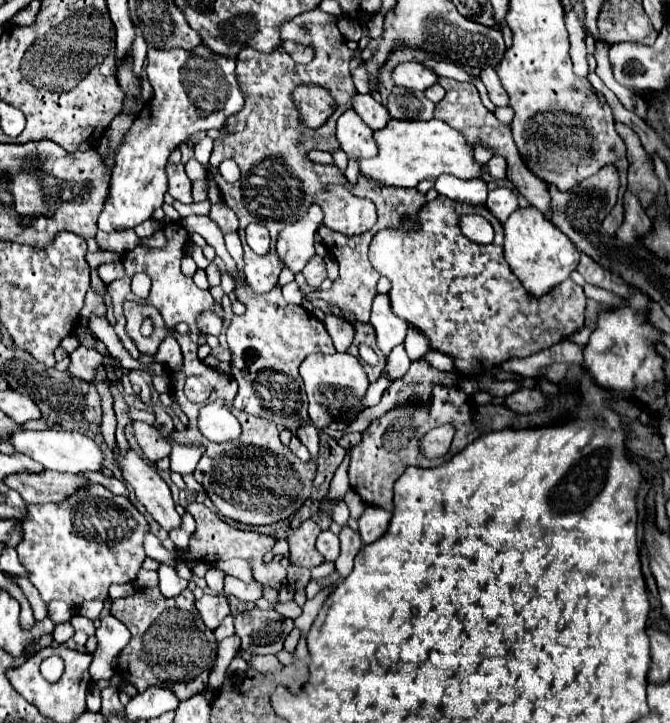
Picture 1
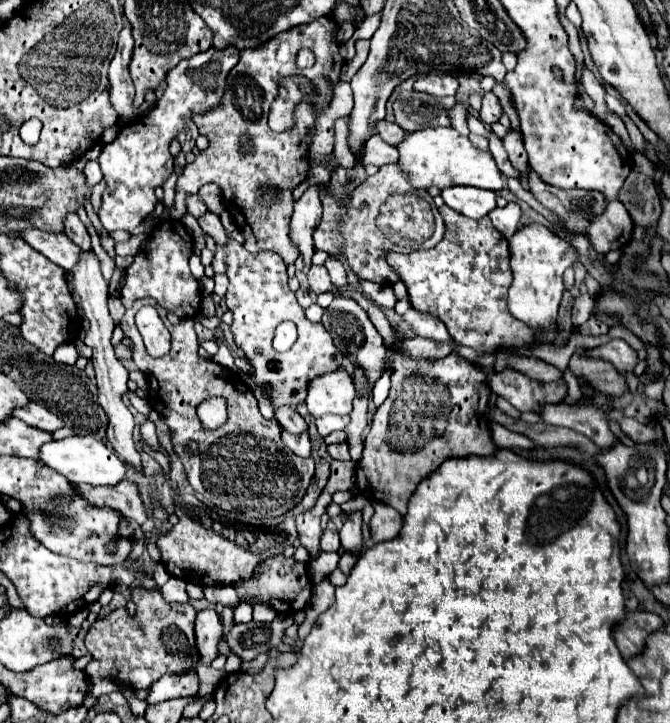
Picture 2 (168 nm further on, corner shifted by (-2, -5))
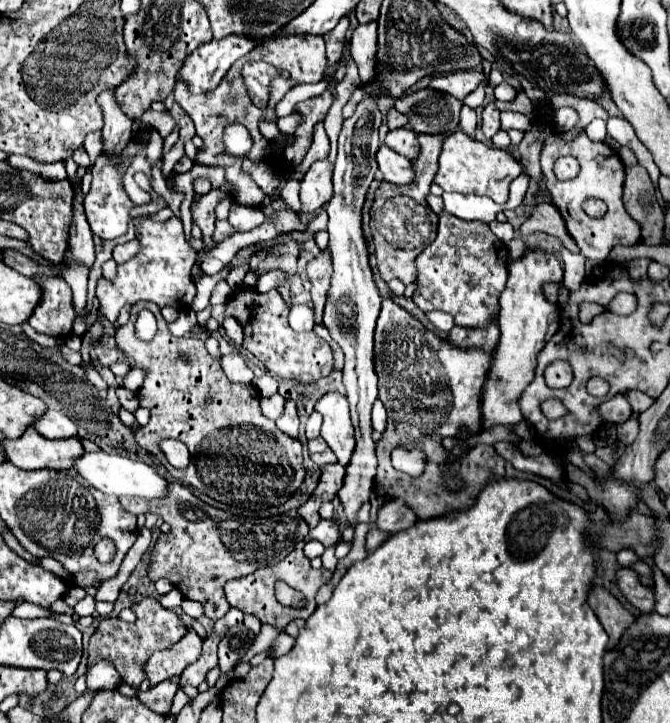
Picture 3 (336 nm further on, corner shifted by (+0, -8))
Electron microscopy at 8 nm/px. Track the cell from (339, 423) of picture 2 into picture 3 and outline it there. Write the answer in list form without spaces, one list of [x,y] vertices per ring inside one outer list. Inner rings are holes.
[[[312,413],[310,417],[308,417],[308,423],[306,423],[306,437],[308,439],[314,439],[314,437],[318,437],[320,435],[320,413]]]

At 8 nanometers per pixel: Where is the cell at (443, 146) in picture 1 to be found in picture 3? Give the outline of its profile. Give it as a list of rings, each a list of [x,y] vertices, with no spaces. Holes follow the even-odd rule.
[[[454,133],[444,139],[444,147],[440,153],[440,169],[434,177],[434,183],[438,183],[444,191],[486,195],[496,203],[506,203],[508,187],[520,173],[522,173],[522,163],[516,161],[508,149],[498,149],[474,141],[466,133]]]

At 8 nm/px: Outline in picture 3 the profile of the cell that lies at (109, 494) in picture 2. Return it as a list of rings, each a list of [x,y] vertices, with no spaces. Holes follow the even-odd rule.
[[[174,481],[168,489],[168,497],[160,501],[144,499],[120,499],[124,509],[140,513],[156,513],[168,525],[170,532],[161,533],[156,541],[156,553],[148,559],[148,579],[158,581],[166,577],[186,599],[204,605],[204,615],[212,621],[224,617],[230,609],[224,597],[224,583],[254,573],[256,569],[280,563],[288,553],[294,551],[296,543],[308,535],[308,523],[298,515],[296,509],[272,515],[260,515],[260,525],[252,517],[236,521],[228,517],[228,511],[210,507],[200,501],[188,487]]]

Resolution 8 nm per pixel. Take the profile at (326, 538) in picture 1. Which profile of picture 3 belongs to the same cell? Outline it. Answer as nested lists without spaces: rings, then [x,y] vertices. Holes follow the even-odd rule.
[[[320,519],[320,523],[310,531],[310,539],[318,539],[324,547],[330,547],[338,541],[340,527],[334,519]]]

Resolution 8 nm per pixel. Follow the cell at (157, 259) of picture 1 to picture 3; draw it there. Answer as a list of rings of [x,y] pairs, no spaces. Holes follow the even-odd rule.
[[[172,217],[166,223],[146,219],[138,225],[136,239],[140,243],[140,251],[130,261],[116,267],[116,277],[98,279],[96,297],[106,319],[114,324],[122,307],[134,305],[136,301],[152,301],[158,307],[174,307],[176,311],[190,309],[190,303],[196,295],[196,285],[190,275],[190,269],[196,261],[196,251],[184,239],[182,221],[178,217]]]

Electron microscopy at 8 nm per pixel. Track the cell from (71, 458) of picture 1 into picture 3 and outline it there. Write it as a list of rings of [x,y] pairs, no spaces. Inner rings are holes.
[[[104,451],[96,453],[86,453],[84,457],[76,459],[76,471],[94,485],[94,489],[100,489],[106,495],[116,495],[116,497],[140,497],[140,499],[160,499],[168,495],[168,481],[156,473],[150,465],[144,461],[134,461],[122,455],[110,455]]]

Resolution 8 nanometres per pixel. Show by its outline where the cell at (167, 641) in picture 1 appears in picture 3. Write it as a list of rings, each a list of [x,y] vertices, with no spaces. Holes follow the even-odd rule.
[[[144,599],[140,603],[136,603],[134,607],[136,613],[136,621],[134,623],[124,623],[116,617],[106,617],[100,621],[96,633],[90,637],[90,647],[88,647],[88,665],[104,659],[110,661],[116,671],[120,673],[122,681],[132,685],[134,689],[140,687],[140,683],[144,681],[144,671],[142,665],[144,661],[156,651],[156,649],[168,649],[172,647],[176,641],[180,641],[186,635],[186,625],[182,623],[182,619],[170,611],[164,609],[156,599]]]

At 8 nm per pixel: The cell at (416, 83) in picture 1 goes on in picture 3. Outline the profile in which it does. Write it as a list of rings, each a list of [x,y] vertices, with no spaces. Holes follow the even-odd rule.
[[[458,71],[458,73],[446,73],[442,77],[434,77],[430,81],[432,89],[440,89],[450,93],[456,99],[464,99],[472,91],[478,89],[478,85],[490,85],[488,77],[482,71]]]

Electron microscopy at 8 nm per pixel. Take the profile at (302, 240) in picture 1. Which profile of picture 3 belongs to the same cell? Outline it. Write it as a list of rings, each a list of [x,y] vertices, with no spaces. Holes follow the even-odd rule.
[[[326,159],[314,161],[302,179],[302,213],[316,213],[324,203],[330,201],[332,195],[332,163]]]

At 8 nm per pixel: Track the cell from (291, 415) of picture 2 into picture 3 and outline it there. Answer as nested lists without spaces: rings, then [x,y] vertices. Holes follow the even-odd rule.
[[[270,395],[270,397],[260,397],[260,409],[268,419],[278,419],[284,409],[284,397],[282,395]]]

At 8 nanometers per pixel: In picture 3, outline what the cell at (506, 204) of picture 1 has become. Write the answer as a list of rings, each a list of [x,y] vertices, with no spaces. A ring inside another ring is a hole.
[[[492,221],[490,229],[492,229],[492,233],[494,233],[502,243],[508,243],[508,241],[514,237],[514,231],[512,231],[512,225],[510,225],[510,223],[498,223],[498,221]]]

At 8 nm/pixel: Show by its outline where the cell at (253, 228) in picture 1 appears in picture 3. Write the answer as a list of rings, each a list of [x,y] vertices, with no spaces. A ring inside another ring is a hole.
[[[252,289],[238,291],[226,303],[226,317],[234,317],[244,327],[242,347],[250,351],[256,359],[260,359],[266,365],[266,369],[276,377],[312,383],[332,373],[330,345],[314,331],[296,333],[288,325],[288,305],[276,289],[268,293],[256,293]]]

